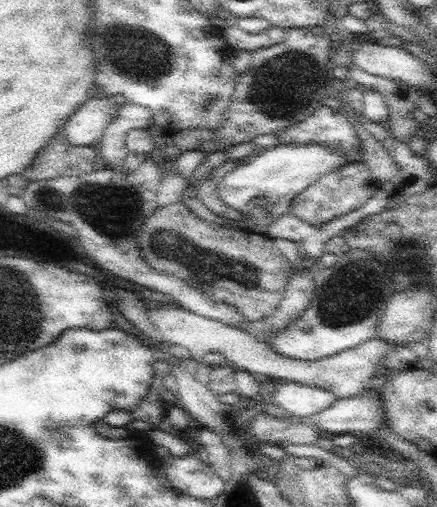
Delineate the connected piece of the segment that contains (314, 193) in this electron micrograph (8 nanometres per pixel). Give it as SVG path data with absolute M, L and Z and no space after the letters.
M363 161L345 164L341 169L321 176L311 186L302 190L301 194L297 194L297 198L290 202L288 212L313 226L323 226L365 206L381 185Z

